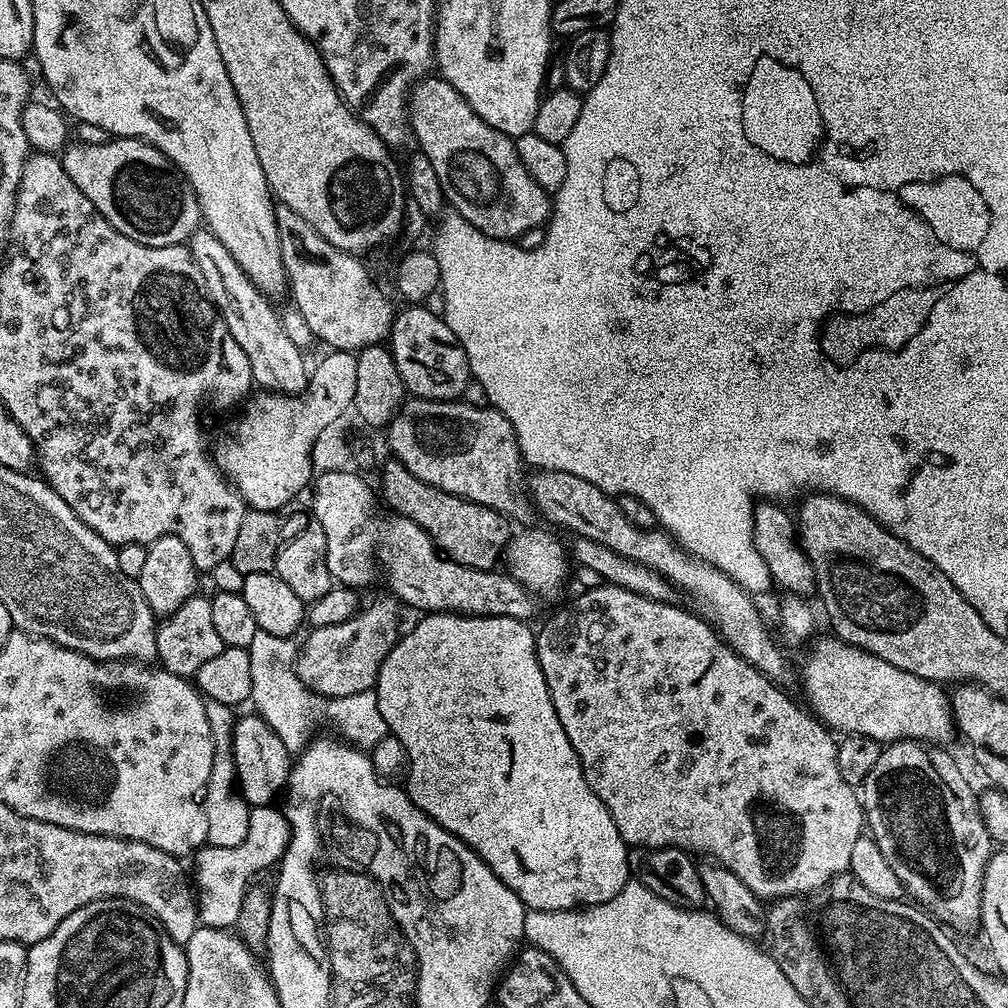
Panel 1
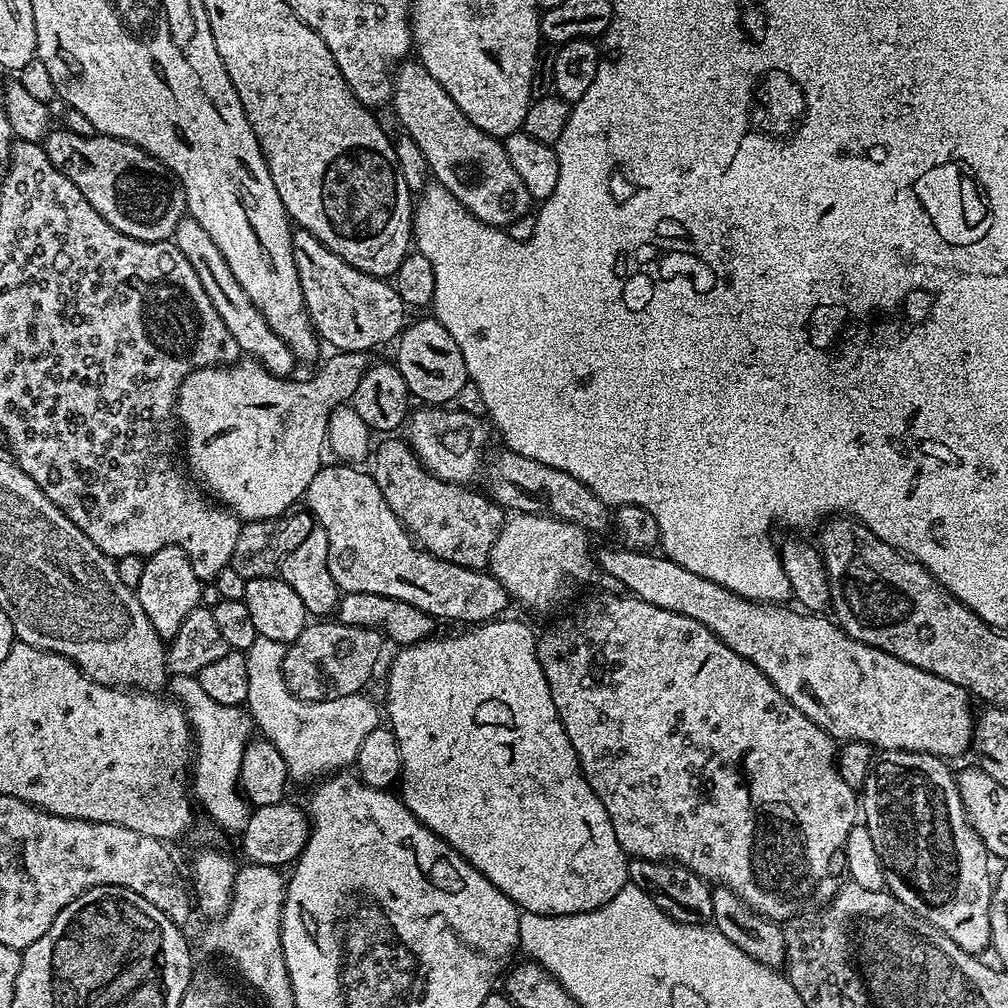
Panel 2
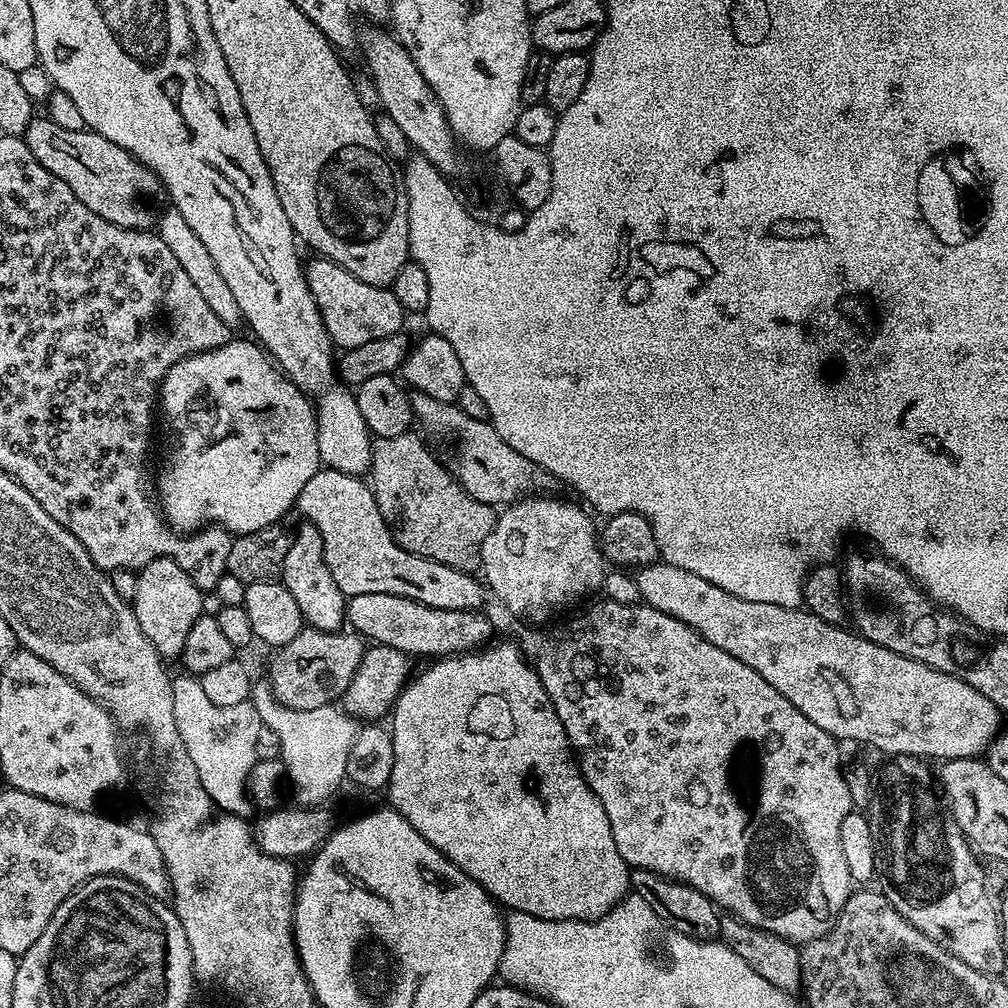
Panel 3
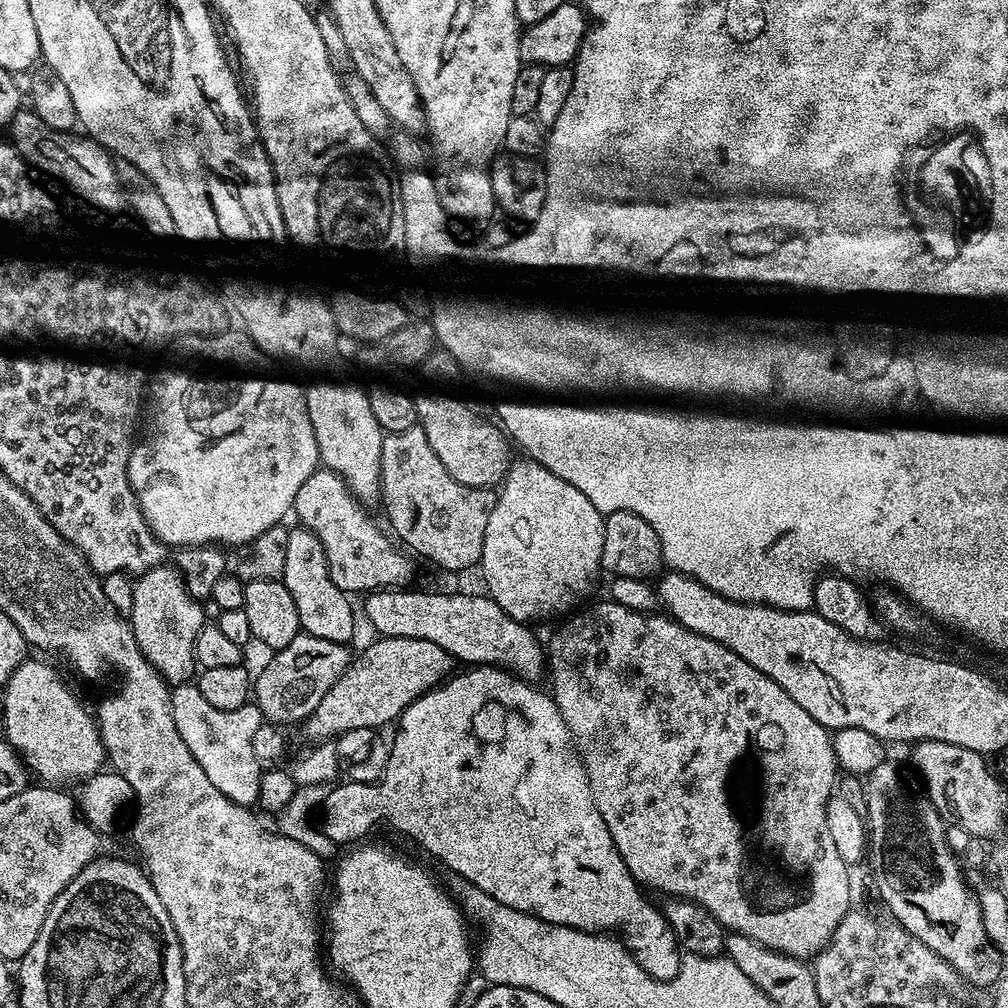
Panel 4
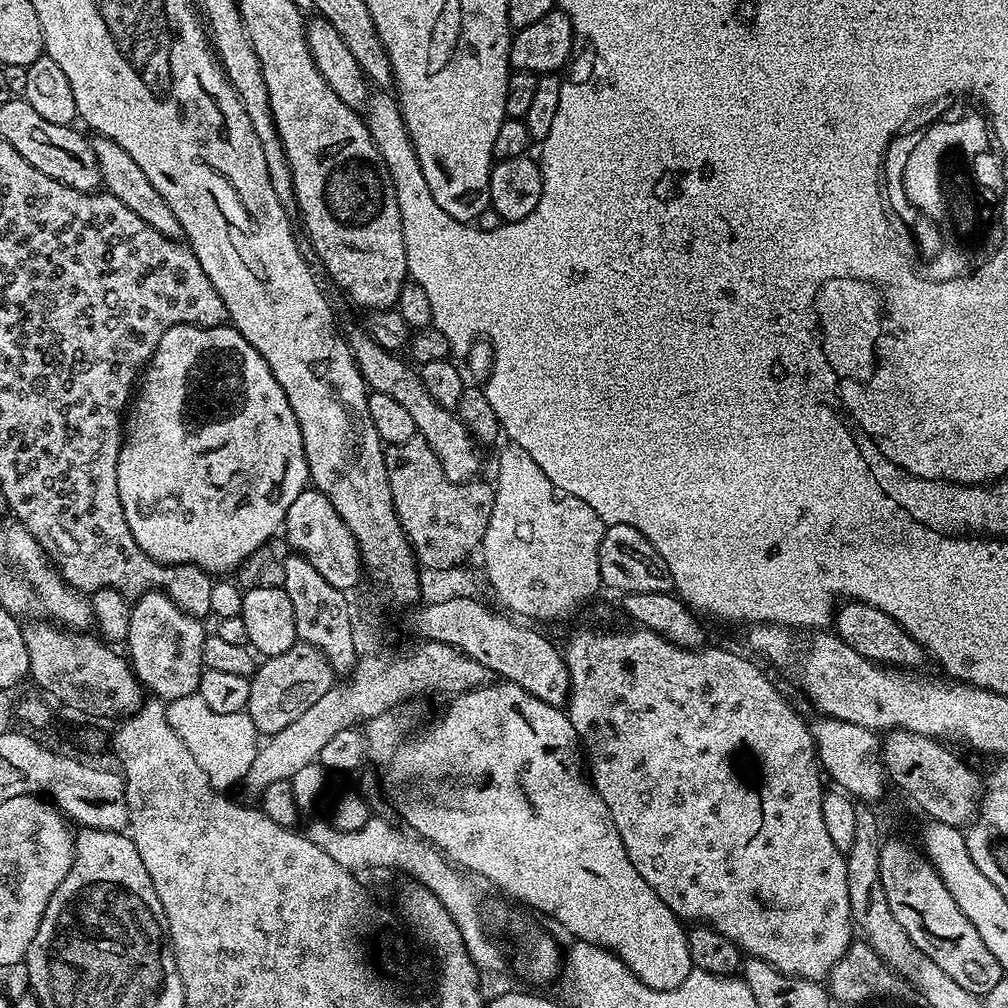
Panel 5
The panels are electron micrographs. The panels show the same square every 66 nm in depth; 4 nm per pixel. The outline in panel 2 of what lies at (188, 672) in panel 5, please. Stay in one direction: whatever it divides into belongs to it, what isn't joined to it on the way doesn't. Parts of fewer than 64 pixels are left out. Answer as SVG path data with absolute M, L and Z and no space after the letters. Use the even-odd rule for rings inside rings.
M166 546L145 559L142 582L138 582L134 591L138 602L142 602L142 610L146 610L146 618L150 618L150 626L154 626L161 640L168 642L174 634L178 634L182 622L186 622L186 614L201 607L200 588L202 581L198 578L198 574L194 574L194 566L190 566L190 558L186 558L186 554L178 546Z

